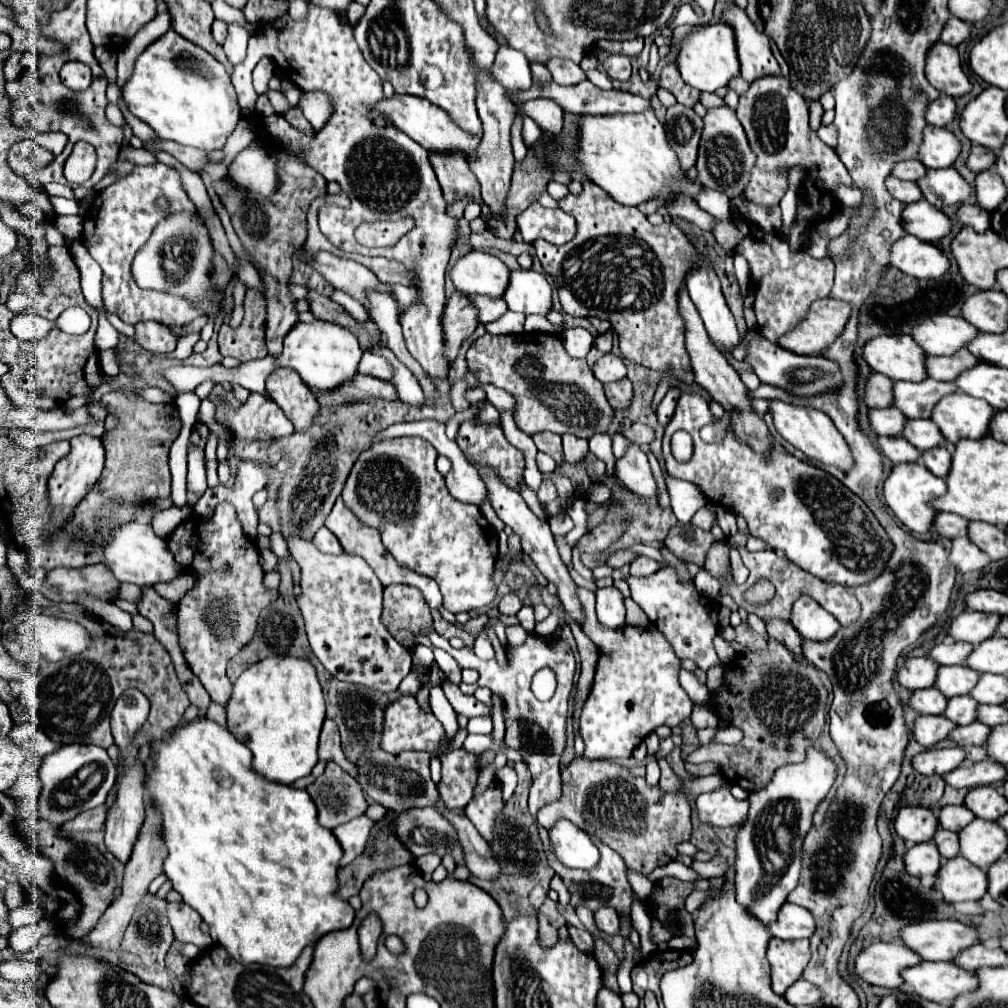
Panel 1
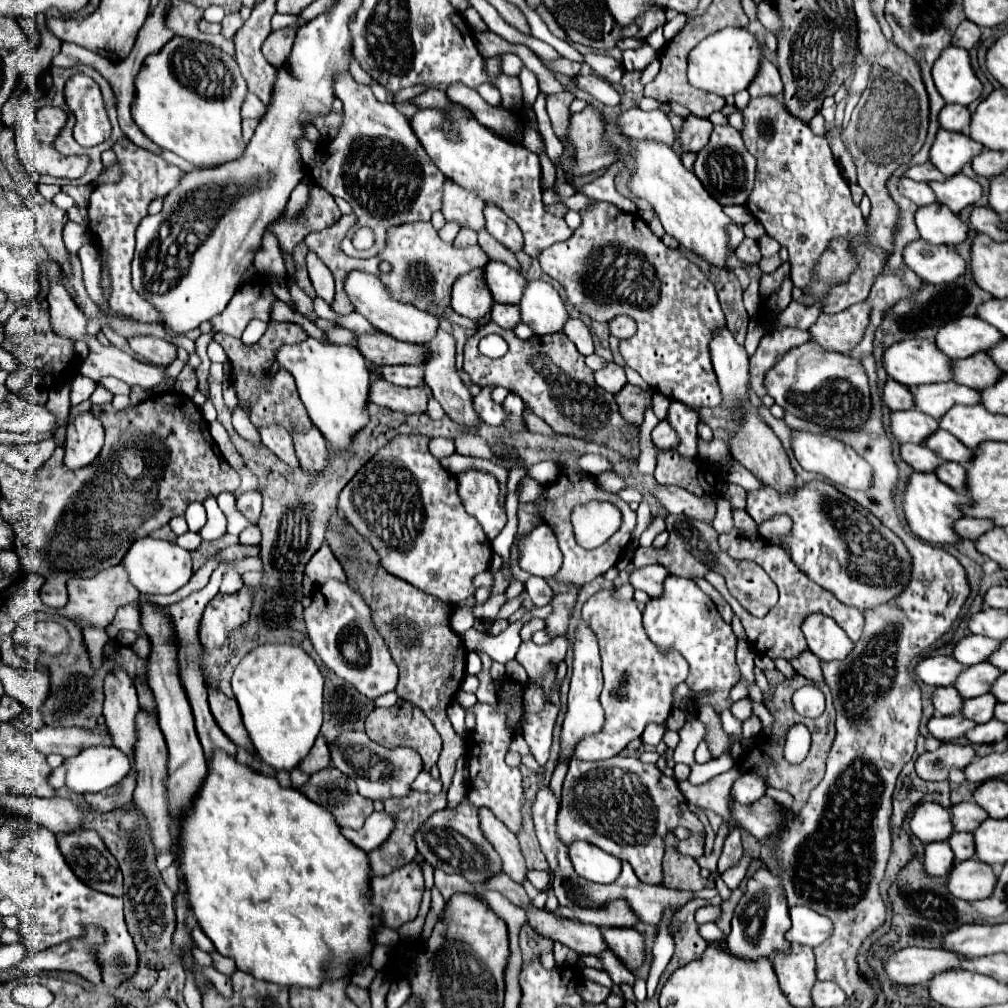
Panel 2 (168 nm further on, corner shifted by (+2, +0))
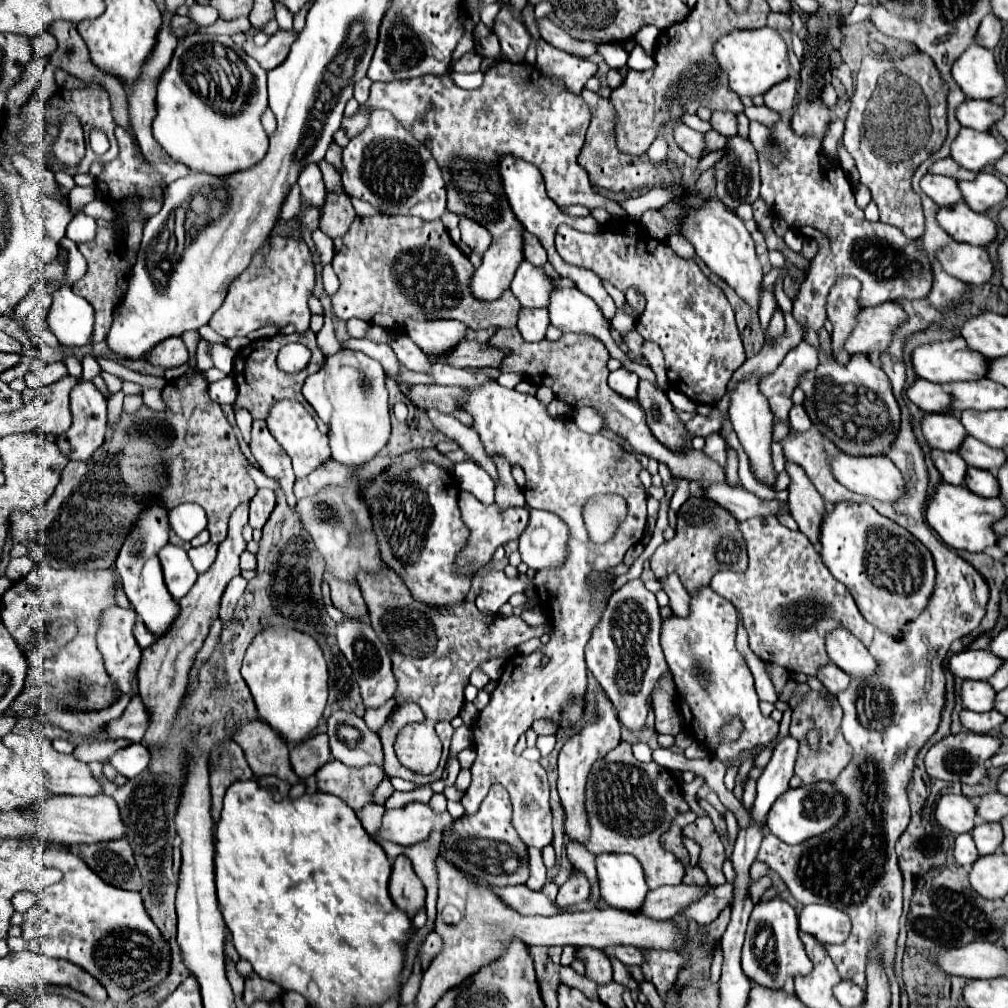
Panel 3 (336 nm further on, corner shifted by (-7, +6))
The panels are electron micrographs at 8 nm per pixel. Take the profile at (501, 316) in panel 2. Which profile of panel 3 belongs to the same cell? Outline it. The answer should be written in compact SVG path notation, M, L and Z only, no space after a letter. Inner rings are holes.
M522 308L518 314L516 328L528 342L544 340L548 326L550 326L550 316L546 308Z

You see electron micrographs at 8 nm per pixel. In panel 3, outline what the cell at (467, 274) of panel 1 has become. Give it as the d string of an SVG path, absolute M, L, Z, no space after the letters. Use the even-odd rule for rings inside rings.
M524 260L516 270L510 290L514 292L514 296L524 308L546 308L546 304L550 302L550 292L554 290L554 284L544 274L542 268L536 268Z

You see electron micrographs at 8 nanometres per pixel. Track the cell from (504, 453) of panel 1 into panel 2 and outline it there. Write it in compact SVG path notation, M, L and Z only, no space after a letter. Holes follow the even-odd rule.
M469 468L457 476L457 482L465 510L479 520L487 538L493 540L507 523L507 516L497 502L497 478L485 470Z

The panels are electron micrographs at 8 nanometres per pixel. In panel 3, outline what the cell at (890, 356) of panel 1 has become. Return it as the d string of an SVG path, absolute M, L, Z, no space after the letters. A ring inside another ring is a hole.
M954 338L948 342L924 344L912 354L914 370L920 378L950 384L964 380L986 378L986 356L968 348L966 340Z

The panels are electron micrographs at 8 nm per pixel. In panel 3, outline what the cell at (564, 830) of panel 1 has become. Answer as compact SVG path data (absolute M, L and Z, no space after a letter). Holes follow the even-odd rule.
M600 854L596 868L604 902L616 910L638 914L648 892L640 862L630 854Z

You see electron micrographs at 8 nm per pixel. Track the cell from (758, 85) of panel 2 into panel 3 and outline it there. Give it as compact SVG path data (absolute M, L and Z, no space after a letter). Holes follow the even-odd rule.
M790 75L786 80L772 86L764 94L764 102L770 110L786 116L794 108L794 100L797 95L797 79Z

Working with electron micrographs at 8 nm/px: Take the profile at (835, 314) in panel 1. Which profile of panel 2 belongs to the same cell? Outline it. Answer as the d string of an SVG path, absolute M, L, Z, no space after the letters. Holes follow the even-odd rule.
M861 302L849 306L839 314L819 314L817 322L809 328L811 340L817 342L827 352L849 354L849 350L861 340L869 324L869 306Z

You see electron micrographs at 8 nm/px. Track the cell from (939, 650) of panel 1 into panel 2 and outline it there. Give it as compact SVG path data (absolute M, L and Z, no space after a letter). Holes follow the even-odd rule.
M965 636L961 638L955 648L953 648L953 658L957 662L961 662L963 666L973 666L973 664L979 664L979 662L985 662L989 658L989 654L993 650L997 650L999 642L997 640L991 640L991 638L985 638L985 636Z

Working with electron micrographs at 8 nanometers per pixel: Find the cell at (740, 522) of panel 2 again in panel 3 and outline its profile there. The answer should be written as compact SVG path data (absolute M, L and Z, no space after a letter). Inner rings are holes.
M712 484L708 490L704 490L704 496L714 500L716 504L720 504L722 508L730 510L738 522L750 518L750 516L776 516L778 512L782 512L782 508L786 508L788 512L788 504L780 502L780 500L762 500L754 494L750 494L748 490L740 488L732 488L728 484Z

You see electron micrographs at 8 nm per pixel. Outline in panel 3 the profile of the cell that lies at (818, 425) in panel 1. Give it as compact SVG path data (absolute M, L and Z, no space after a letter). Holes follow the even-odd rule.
M830 450L830 468L836 476L836 480L846 486L848 490L862 494L862 496L870 496L876 498L880 502L896 502L902 498L906 486L904 486L904 478L902 472L894 466L894 462L888 456L848 456L842 450Z

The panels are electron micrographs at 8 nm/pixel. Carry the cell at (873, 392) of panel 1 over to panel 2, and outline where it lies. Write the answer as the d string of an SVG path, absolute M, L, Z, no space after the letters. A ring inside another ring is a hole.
M891 378L883 386L883 402L885 402L885 406L889 406L889 410L913 408L913 396L911 396L909 388Z

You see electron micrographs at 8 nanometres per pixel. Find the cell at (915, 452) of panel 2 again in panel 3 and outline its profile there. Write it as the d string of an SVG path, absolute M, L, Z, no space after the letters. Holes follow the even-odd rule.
M932 450L932 460L934 460L934 464L946 484L954 484L954 486L964 484L968 466L964 466L964 460L962 460L962 456L958 456L958 452Z

